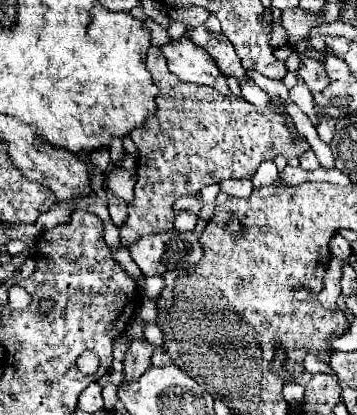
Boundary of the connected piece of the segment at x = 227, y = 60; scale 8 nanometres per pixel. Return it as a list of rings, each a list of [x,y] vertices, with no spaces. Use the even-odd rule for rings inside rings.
[[[203,26],[199,28],[193,28],[191,30],[191,40],[197,42],[199,46],[203,46],[211,56],[213,60],[217,62],[219,70],[223,72],[223,76],[231,76],[231,78],[237,78],[239,84],[243,80],[247,80],[247,70],[241,66],[241,60],[233,48],[233,44],[229,44],[229,40],[219,32],[209,32],[205,30]]]

